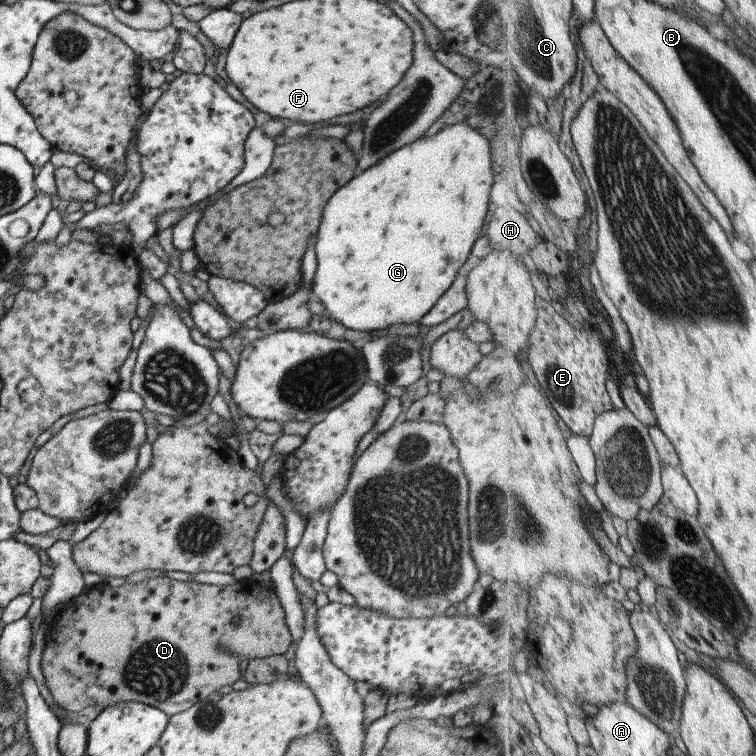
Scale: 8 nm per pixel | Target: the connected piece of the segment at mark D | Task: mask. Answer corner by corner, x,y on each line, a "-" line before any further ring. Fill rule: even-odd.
167,577
152,578
146,582
136,584
124,584
112,588
107,584
99,584
99,586
91,586
89,590
84,590
79,594
79,598
75,602
63,603
63,607
57,612
55,619
49,624
46,631
46,641
41,658
41,674
45,680
45,685
50,686
52,696
58,708
69,712
79,712
83,708
89,706
106,707
118,703
142,703
160,712
163,712
168,718
182,712
201,700
207,699
207,696
214,694
223,686
230,686
240,678
239,661
243,658
253,659
258,657
269,657
272,655
283,655
292,642
289,630
285,624
284,612
280,606
277,596
273,589
269,589
259,584
248,581
237,581
230,586
211,586
207,584
199,584
191,582
177,582
169,580
-
237,616
239,622
231,624
231,618
-
219,643
224,651
217,649
216,644

